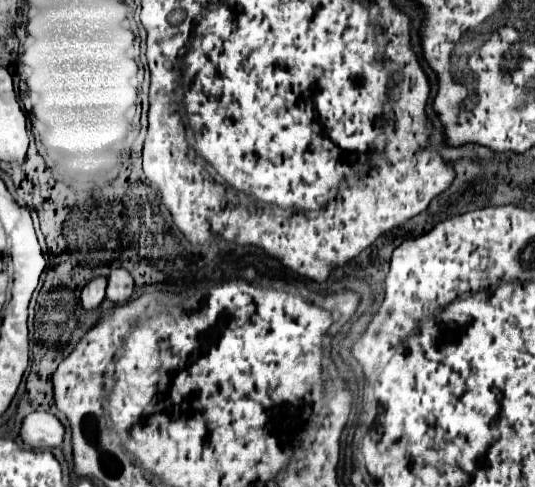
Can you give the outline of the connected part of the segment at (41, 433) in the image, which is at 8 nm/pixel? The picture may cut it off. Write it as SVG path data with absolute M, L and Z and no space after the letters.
M33 412L23 420L21 436L31 448L61 448L65 440L65 428L53 414Z

